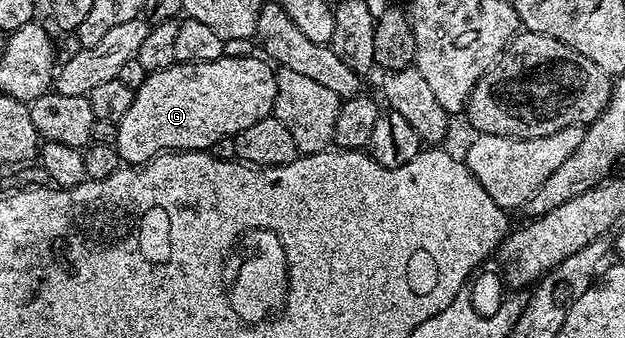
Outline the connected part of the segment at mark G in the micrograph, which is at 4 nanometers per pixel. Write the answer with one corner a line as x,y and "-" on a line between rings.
225,54
214,61
175,63
166,70
150,72
146,82
135,89
130,110
115,125
114,147
125,165
139,166
153,160
162,152
202,152
215,149
219,140
234,138
254,122
262,122
273,115
276,107
276,72
267,59
255,60
252,56

